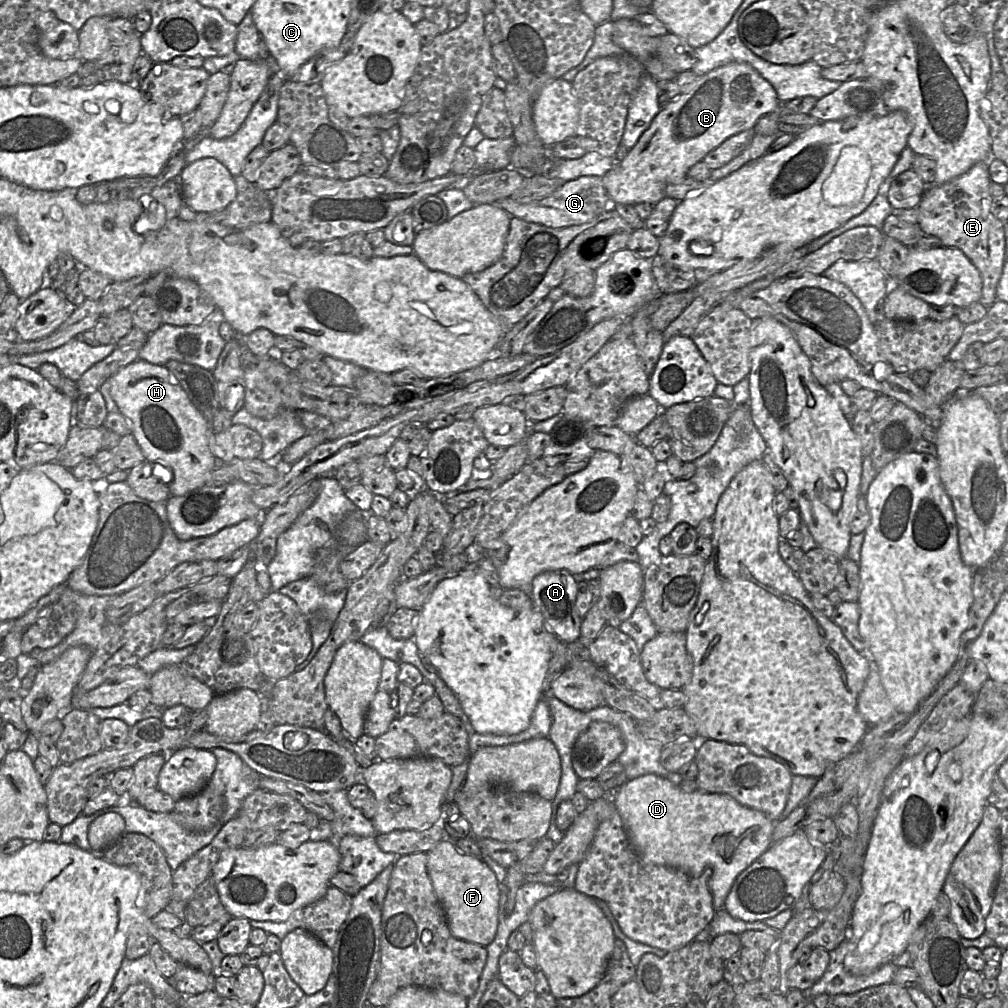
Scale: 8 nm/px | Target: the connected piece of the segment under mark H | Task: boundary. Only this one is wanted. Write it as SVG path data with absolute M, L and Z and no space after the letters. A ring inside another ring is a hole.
M138 359L117 371L108 380L110 395L118 406L119 412L129 420L131 434L140 446L145 460L150 463L159 463L172 471L173 480L168 486L170 497L183 496L205 486L209 473L222 463L218 462L209 449L212 435L210 424L192 404L173 374L165 366Z

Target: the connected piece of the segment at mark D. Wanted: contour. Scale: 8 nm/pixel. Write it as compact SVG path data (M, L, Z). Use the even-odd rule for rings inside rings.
M646 774L626 780L612 793L612 797L630 846L641 861L678 869L692 877L700 877L706 870L711 870L707 886L712 894L715 910L723 908L739 874L772 844L776 822L758 810L743 806L728 794L706 793L700 790L685 793L663 777Z

